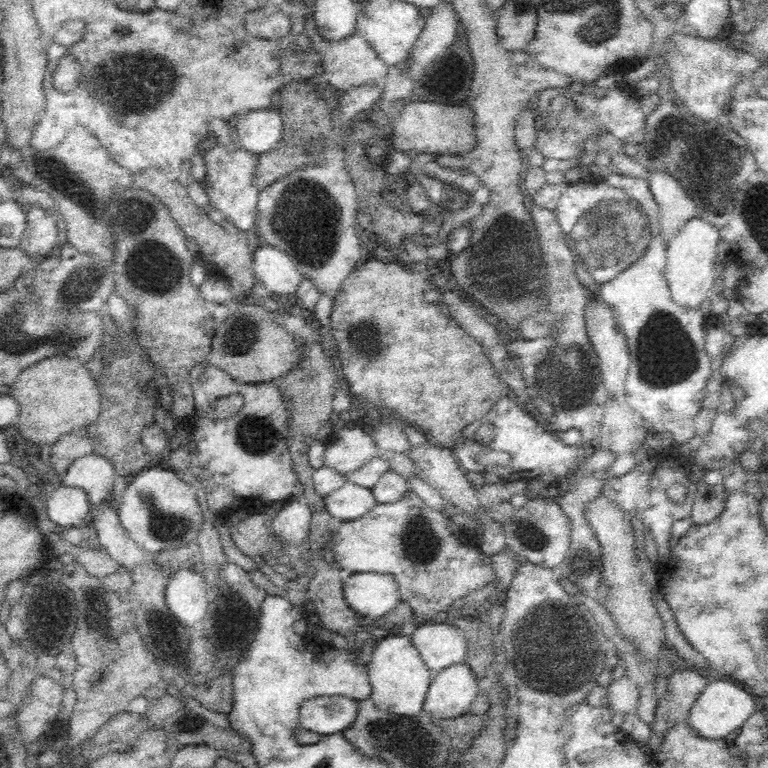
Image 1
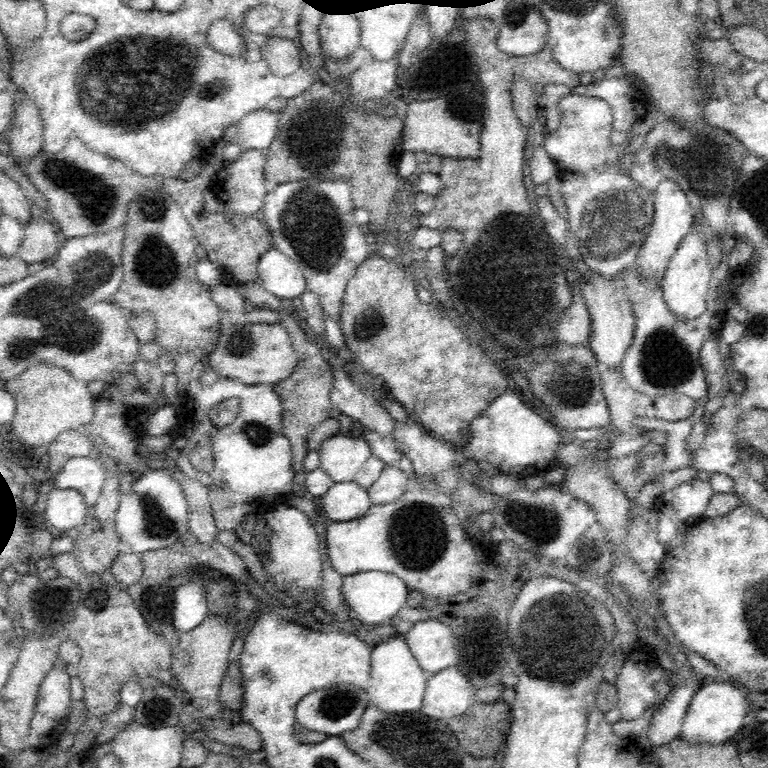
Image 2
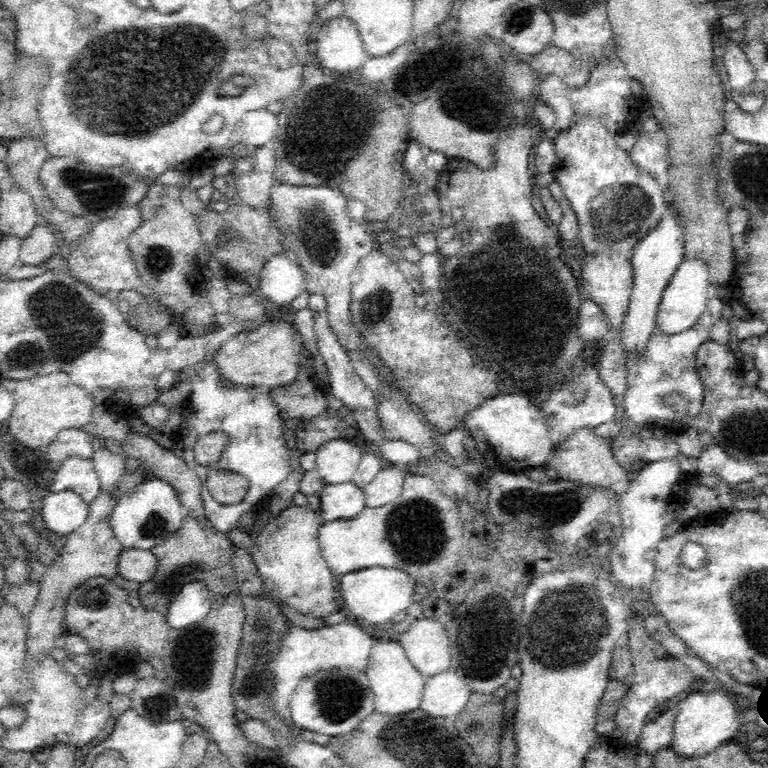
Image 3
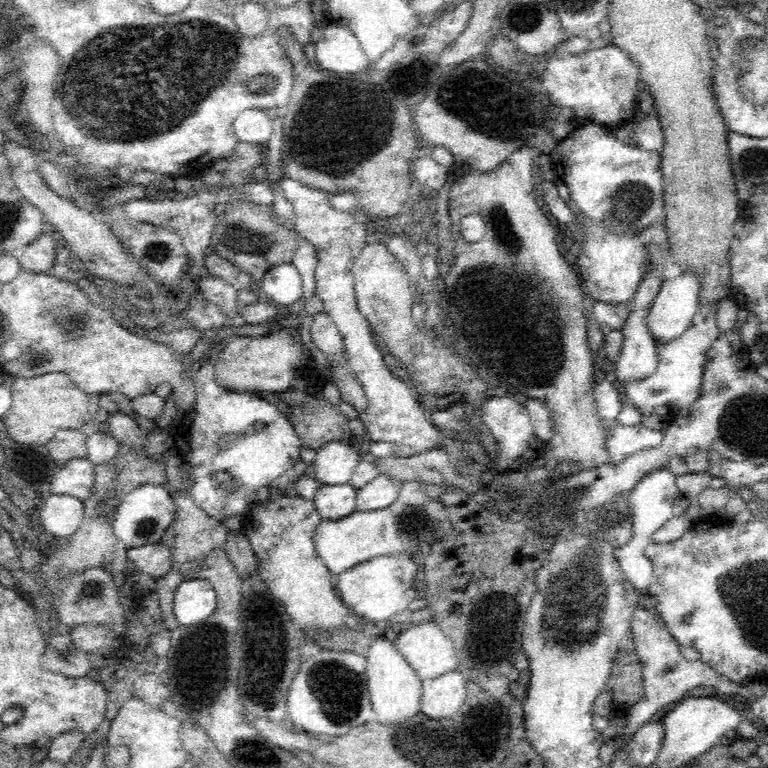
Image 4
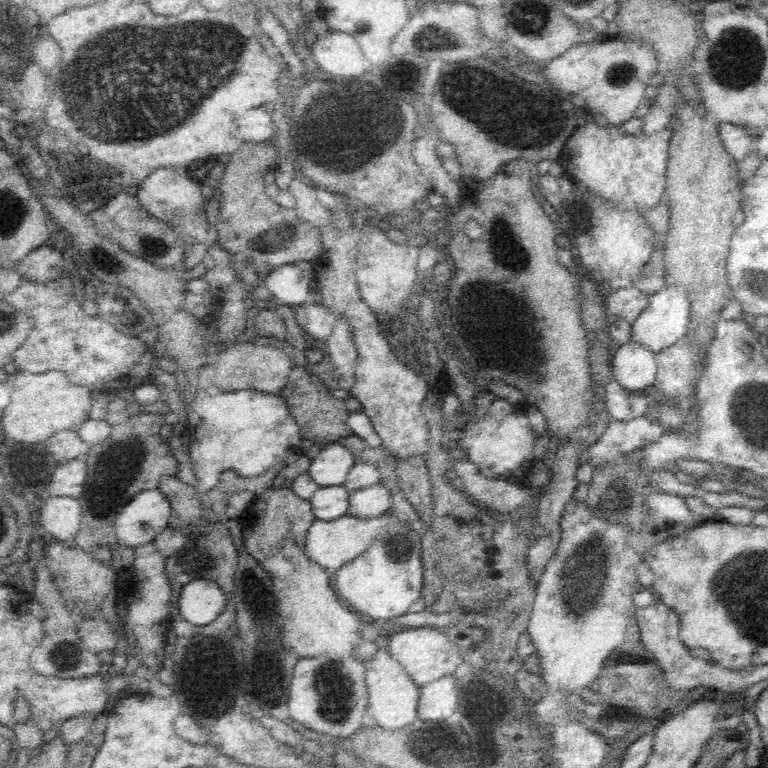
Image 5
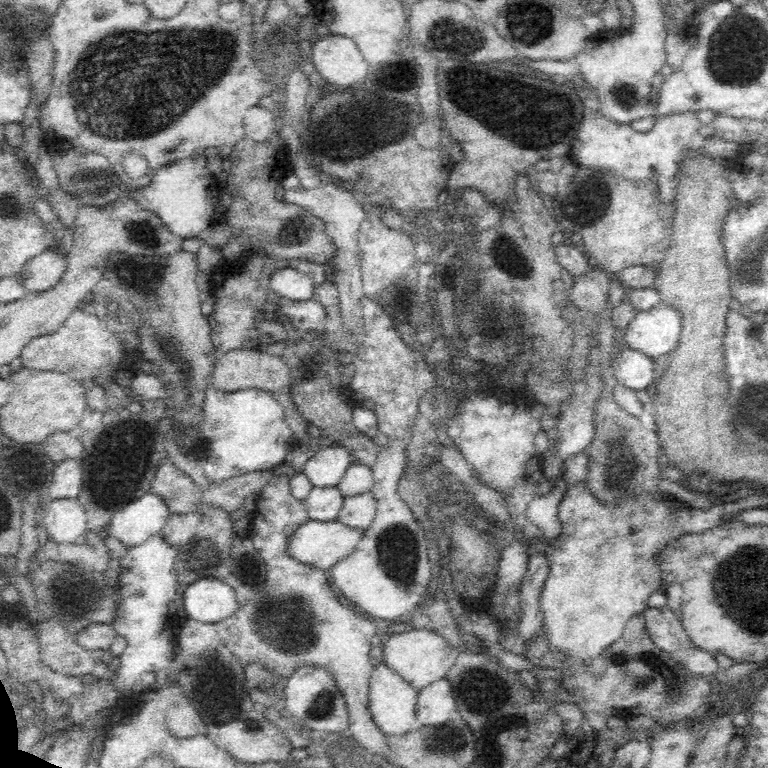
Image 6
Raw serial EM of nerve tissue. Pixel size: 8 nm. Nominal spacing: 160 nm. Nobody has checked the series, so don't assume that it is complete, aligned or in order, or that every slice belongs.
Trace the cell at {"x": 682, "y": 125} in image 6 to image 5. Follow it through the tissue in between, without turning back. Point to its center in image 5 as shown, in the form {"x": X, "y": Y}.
{"x": 629, "y": 170}

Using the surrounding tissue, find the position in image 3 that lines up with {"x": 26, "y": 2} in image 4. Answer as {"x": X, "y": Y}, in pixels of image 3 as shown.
{"x": 26, "y": 2}

